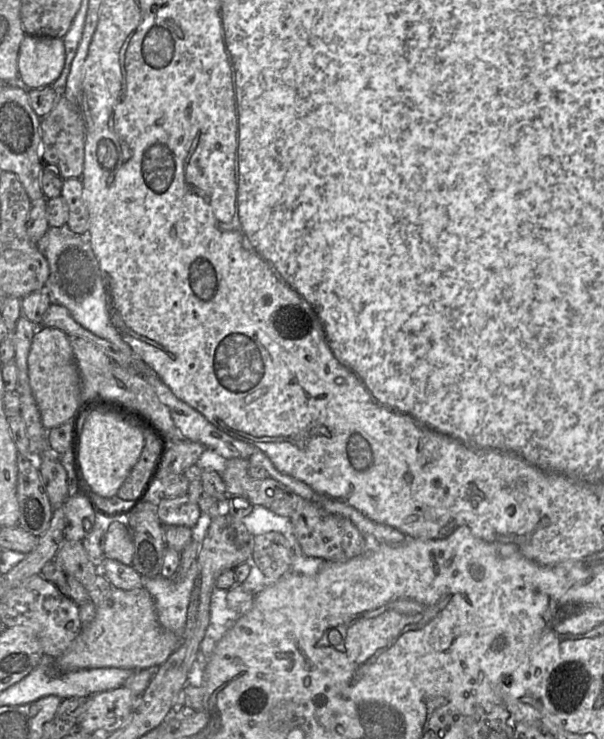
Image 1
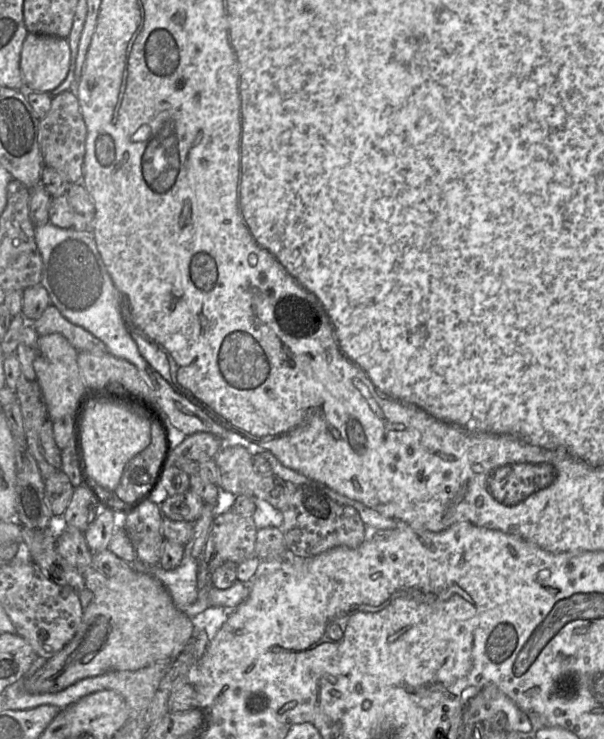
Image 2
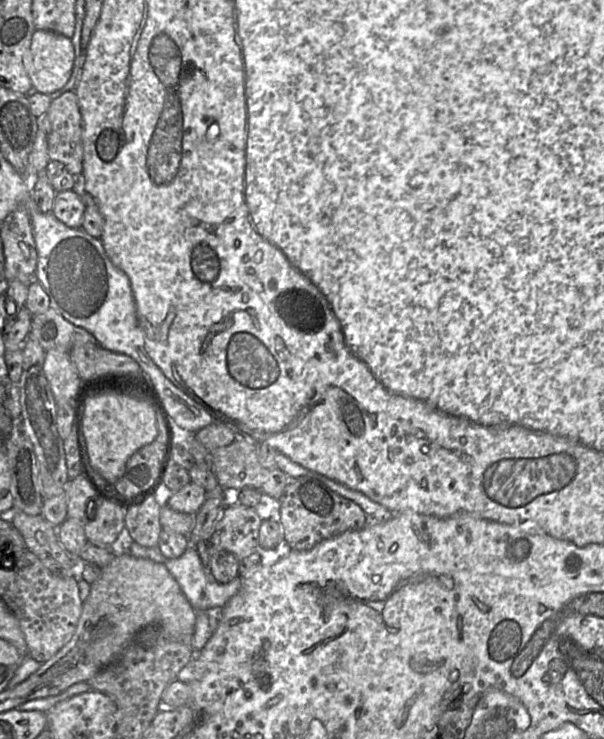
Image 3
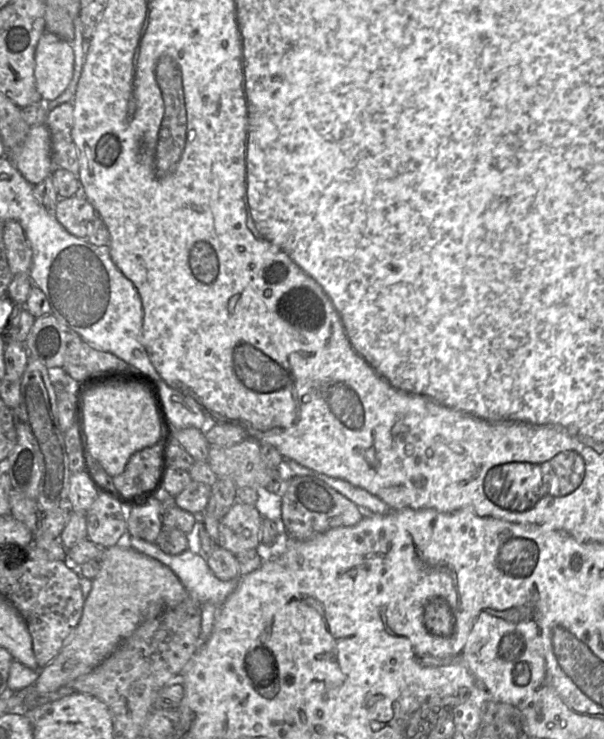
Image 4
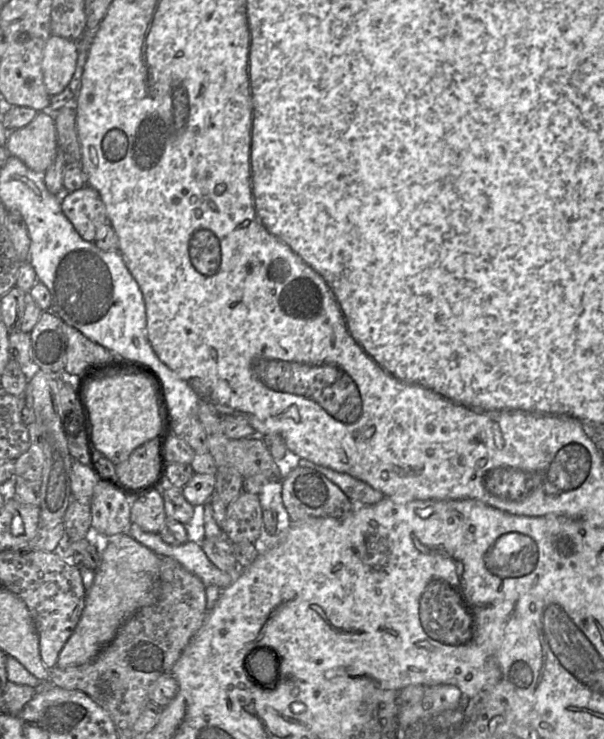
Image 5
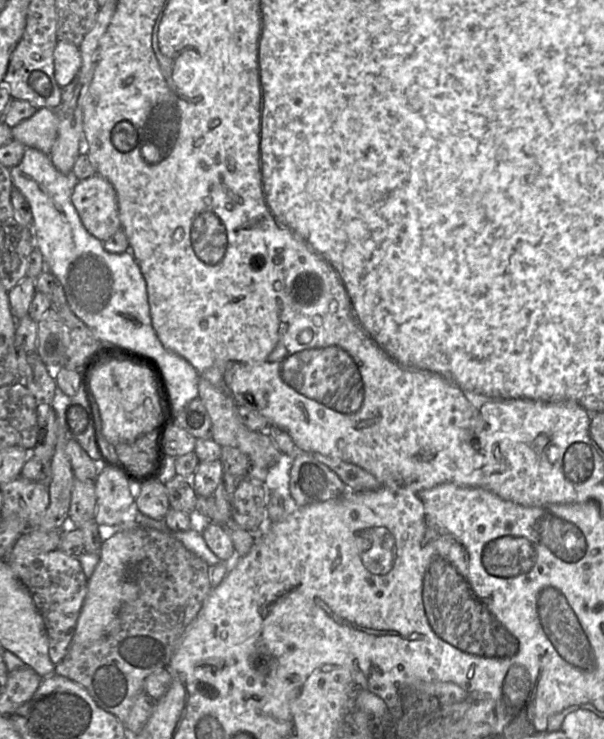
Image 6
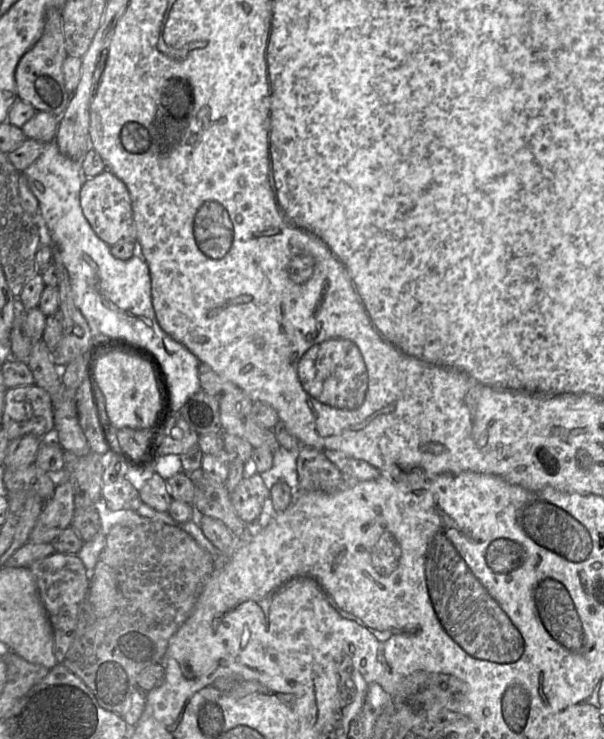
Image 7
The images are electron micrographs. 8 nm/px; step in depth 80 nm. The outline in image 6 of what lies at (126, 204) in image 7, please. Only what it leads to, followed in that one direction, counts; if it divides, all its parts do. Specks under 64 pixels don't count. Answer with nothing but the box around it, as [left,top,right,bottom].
[72,175,122,242]

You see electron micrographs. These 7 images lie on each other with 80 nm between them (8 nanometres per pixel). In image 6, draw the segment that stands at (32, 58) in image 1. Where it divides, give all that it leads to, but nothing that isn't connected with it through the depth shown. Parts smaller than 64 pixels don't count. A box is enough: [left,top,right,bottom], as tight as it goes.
[54,41,81,88]

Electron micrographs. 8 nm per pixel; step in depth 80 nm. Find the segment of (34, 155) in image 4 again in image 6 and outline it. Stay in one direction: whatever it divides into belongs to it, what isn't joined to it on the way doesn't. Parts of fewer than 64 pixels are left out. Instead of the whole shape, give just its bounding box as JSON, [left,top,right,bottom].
[12,108,58,155]

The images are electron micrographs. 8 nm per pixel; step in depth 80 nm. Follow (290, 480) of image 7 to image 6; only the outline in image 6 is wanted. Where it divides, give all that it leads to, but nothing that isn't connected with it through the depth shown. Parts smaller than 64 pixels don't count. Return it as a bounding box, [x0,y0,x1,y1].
[264,453,297,518]

